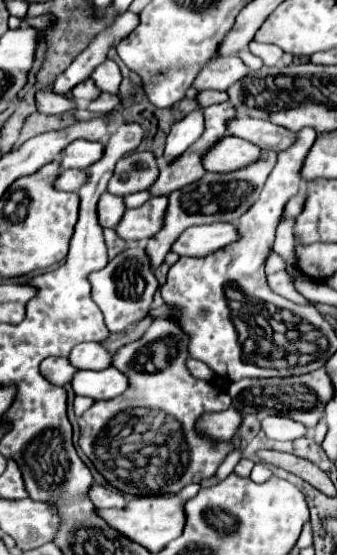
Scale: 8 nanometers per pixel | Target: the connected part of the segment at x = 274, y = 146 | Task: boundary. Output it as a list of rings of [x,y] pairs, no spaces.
[[[233,116],[227,120],[227,130],[229,130],[229,134],[245,138],[263,150],[281,152],[289,144],[293,144],[293,134],[287,128],[281,128],[267,120]]]

